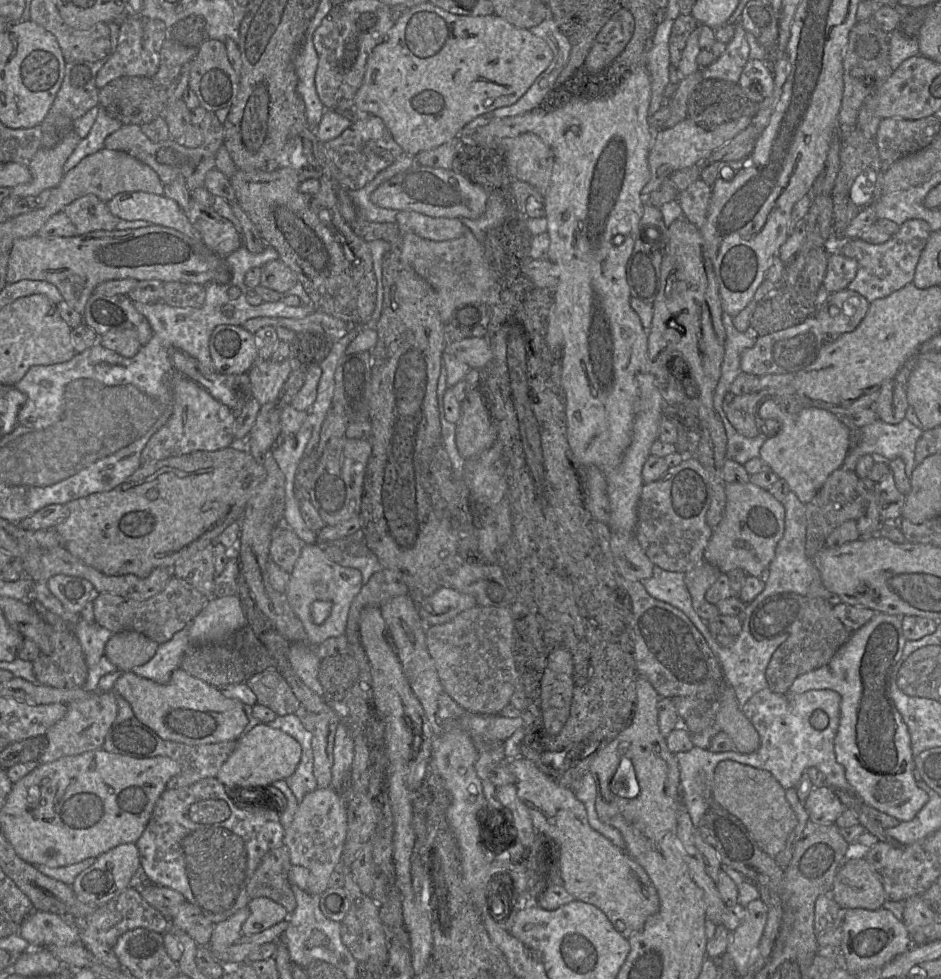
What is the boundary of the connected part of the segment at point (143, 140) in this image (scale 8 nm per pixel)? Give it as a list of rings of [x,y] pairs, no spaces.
[[[207,112],[201,125],[204,142],[200,147],[187,148],[182,142],[168,139],[162,142],[151,141],[137,125],[122,125],[110,134],[104,142],[104,148],[125,152],[140,162],[148,165],[159,176],[161,182],[167,185],[179,176],[183,176],[190,192],[204,187],[205,176],[211,169],[216,168],[216,154],[224,145],[224,126],[214,112]]]

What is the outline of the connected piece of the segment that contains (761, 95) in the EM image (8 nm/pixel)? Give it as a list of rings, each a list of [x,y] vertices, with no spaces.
[[[749,60],[745,65],[738,85],[751,104],[759,104],[774,91],[774,75],[767,61]]]

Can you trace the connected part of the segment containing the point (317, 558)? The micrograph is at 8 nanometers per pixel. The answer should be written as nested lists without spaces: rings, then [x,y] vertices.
[[[304,543],[285,595],[307,633],[308,644],[317,646],[331,637],[345,635],[351,604],[363,586],[359,570],[332,561],[323,545]]]

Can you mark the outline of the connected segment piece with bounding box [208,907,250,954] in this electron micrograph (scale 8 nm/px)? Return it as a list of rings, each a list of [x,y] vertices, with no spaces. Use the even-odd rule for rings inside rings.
[[[245,907],[228,919],[216,924],[209,942],[209,949],[213,954],[225,951],[230,945],[238,941],[242,934],[242,927],[250,914]]]

